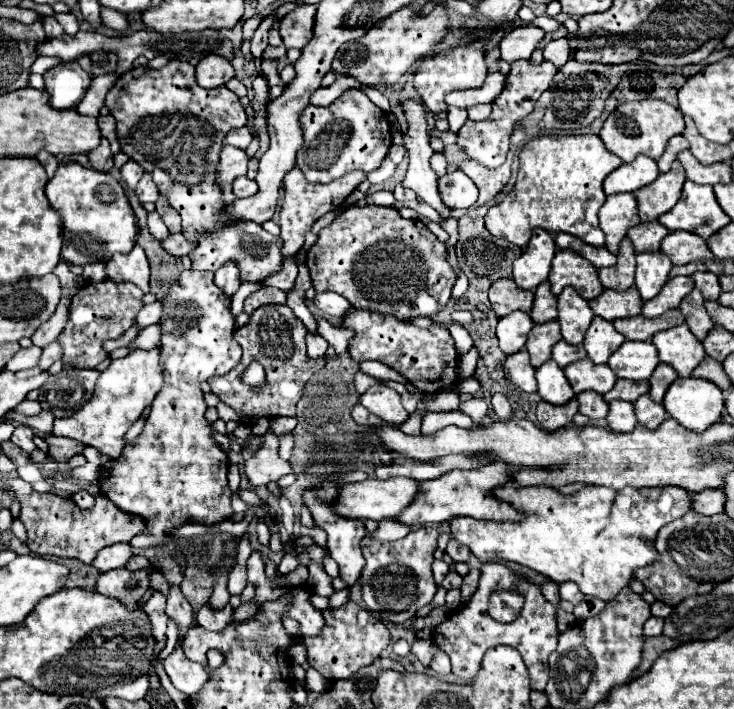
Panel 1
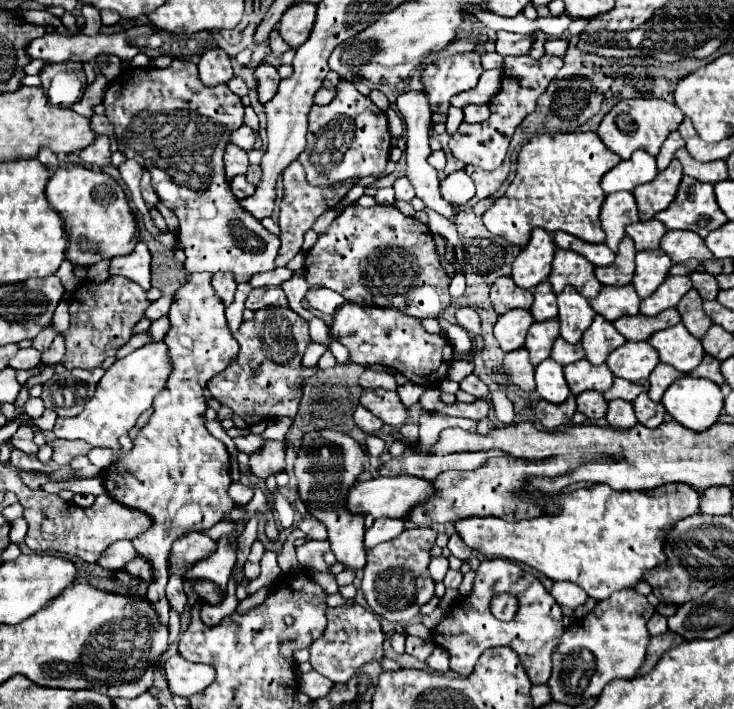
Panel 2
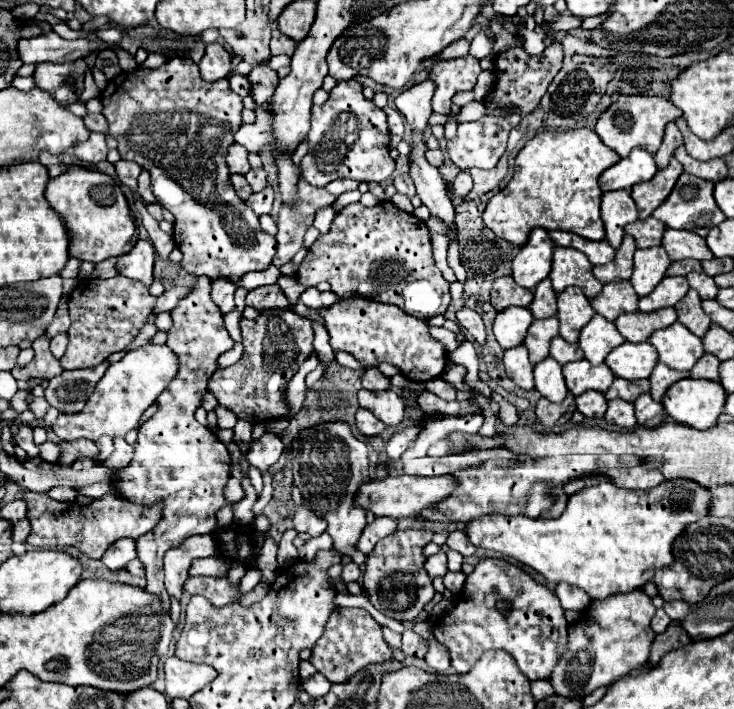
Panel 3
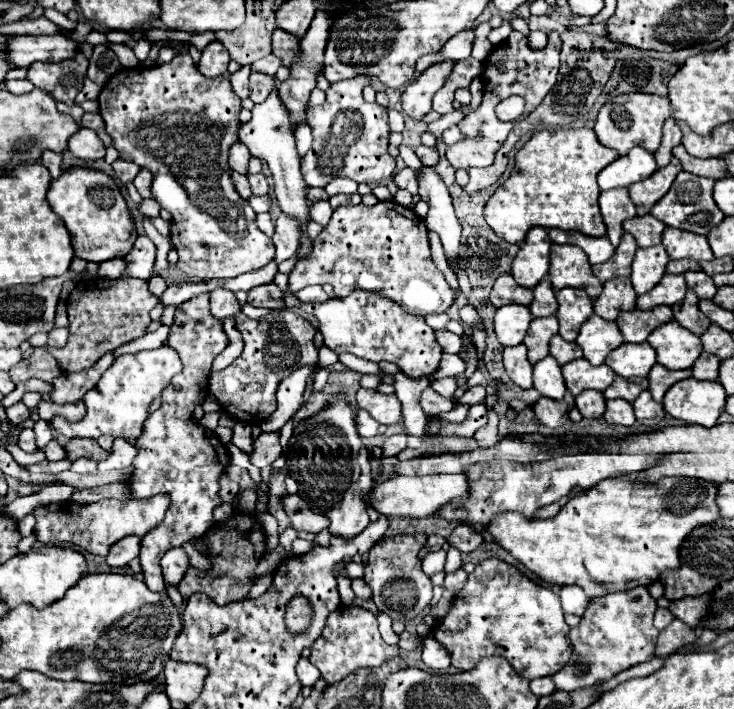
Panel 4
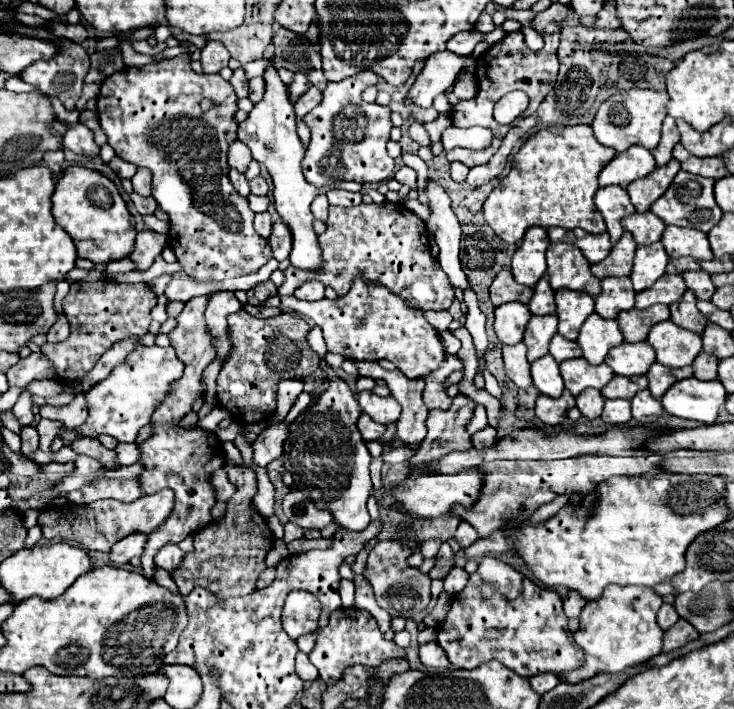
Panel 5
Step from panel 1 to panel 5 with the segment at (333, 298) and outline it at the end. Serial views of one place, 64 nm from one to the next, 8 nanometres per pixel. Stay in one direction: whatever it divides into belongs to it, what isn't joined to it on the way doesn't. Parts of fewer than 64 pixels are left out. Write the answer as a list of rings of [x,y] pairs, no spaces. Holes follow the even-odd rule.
[[[306,280],[302,286],[296,288],[294,296],[298,300],[320,300],[324,298],[324,284],[320,280]]]

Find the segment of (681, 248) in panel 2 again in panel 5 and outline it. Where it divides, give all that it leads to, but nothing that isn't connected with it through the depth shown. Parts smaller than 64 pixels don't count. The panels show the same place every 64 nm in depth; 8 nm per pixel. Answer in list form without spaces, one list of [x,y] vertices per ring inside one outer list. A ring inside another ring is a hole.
[[[666,226],[662,234],[662,244],[670,258],[692,256],[694,260],[712,260],[712,258],[704,258],[704,256],[712,256],[706,234],[694,228]]]

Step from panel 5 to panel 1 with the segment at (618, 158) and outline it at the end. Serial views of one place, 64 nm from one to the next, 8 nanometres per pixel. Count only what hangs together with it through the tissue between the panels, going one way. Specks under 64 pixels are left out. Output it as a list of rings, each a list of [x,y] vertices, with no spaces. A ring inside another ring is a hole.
[[[638,154],[632,162],[622,164],[614,172],[610,172],[604,180],[604,192],[606,194],[618,194],[618,192],[634,192],[650,182],[654,182],[658,176],[656,160],[652,160],[646,154]]]

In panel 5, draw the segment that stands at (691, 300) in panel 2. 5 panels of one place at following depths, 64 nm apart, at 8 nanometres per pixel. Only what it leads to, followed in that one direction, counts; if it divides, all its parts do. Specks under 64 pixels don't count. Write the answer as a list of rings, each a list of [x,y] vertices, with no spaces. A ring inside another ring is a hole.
[[[686,290],[684,296],[670,306],[670,314],[672,314],[670,320],[680,328],[702,334],[702,330],[706,326],[706,318],[696,308],[696,296],[690,290]]]

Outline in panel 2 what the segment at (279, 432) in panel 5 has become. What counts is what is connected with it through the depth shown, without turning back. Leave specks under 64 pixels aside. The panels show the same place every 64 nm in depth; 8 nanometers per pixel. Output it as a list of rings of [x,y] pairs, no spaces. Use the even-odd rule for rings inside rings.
[[[264,440],[264,444],[250,454],[250,472],[258,480],[266,480],[270,474],[284,470],[284,450],[286,444],[280,440]]]

